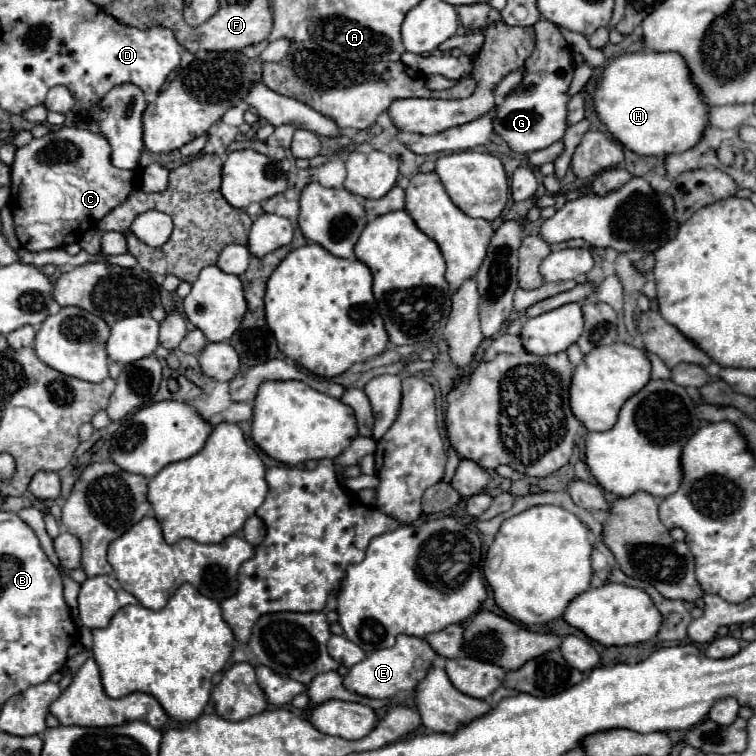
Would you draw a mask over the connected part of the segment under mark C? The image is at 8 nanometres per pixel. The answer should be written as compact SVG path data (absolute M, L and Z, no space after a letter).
M66 126L50 130L42 138L32 138L26 146L18 148L10 178L10 212L16 236L22 248L30 252L56 250L78 242L94 222L122 204L140 184L140 174L110 166L110 146L106 146L100 134Z

